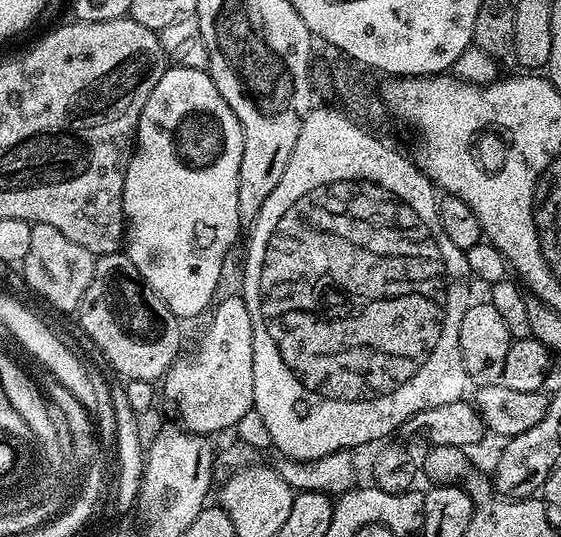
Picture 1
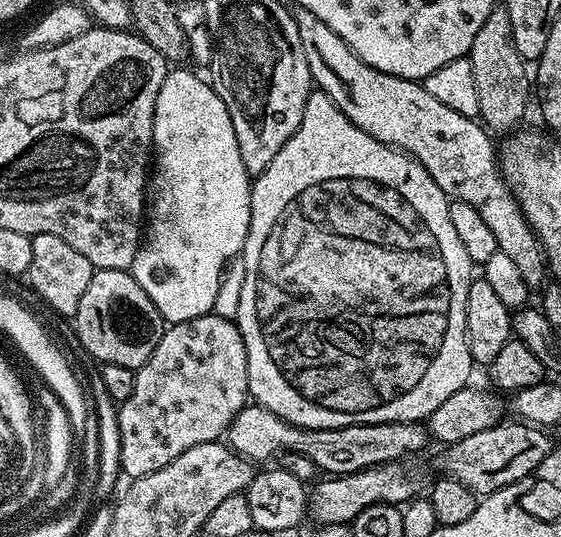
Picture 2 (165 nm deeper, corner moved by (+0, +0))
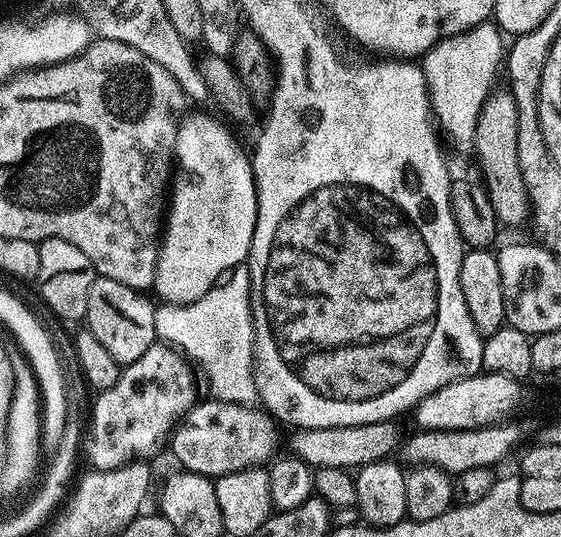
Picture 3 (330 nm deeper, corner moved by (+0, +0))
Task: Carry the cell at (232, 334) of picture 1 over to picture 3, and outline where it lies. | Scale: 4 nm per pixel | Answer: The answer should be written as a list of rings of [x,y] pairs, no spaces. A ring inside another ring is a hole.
[[[157,342],[134,362],[123,365],[118,382],[110,386],[110,390],[99,393],[92,404],[92,433],[87,433],[86,450],[88,446],[88,460],[93,469],[98,472],[118,470],[127,464],[148,462],[160,451],[165,451],[177,431],[181,420],[187,417],[193,408],[197,407],[196,376],[192,373],[189,357],[167,342]]]

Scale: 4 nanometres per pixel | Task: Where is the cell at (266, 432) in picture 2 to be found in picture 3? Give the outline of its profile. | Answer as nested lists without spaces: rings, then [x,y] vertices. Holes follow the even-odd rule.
[[[208,398],[203,404],[204,401],[180,421],[178,431],[170,441],[170,452],[172,448],[183,471],[215,478],[238,470],[259,468],[277,455],[276,443],[280,440],[276,433],[278,424],[267,411],[246,404],[221,403],[215,398]]]

